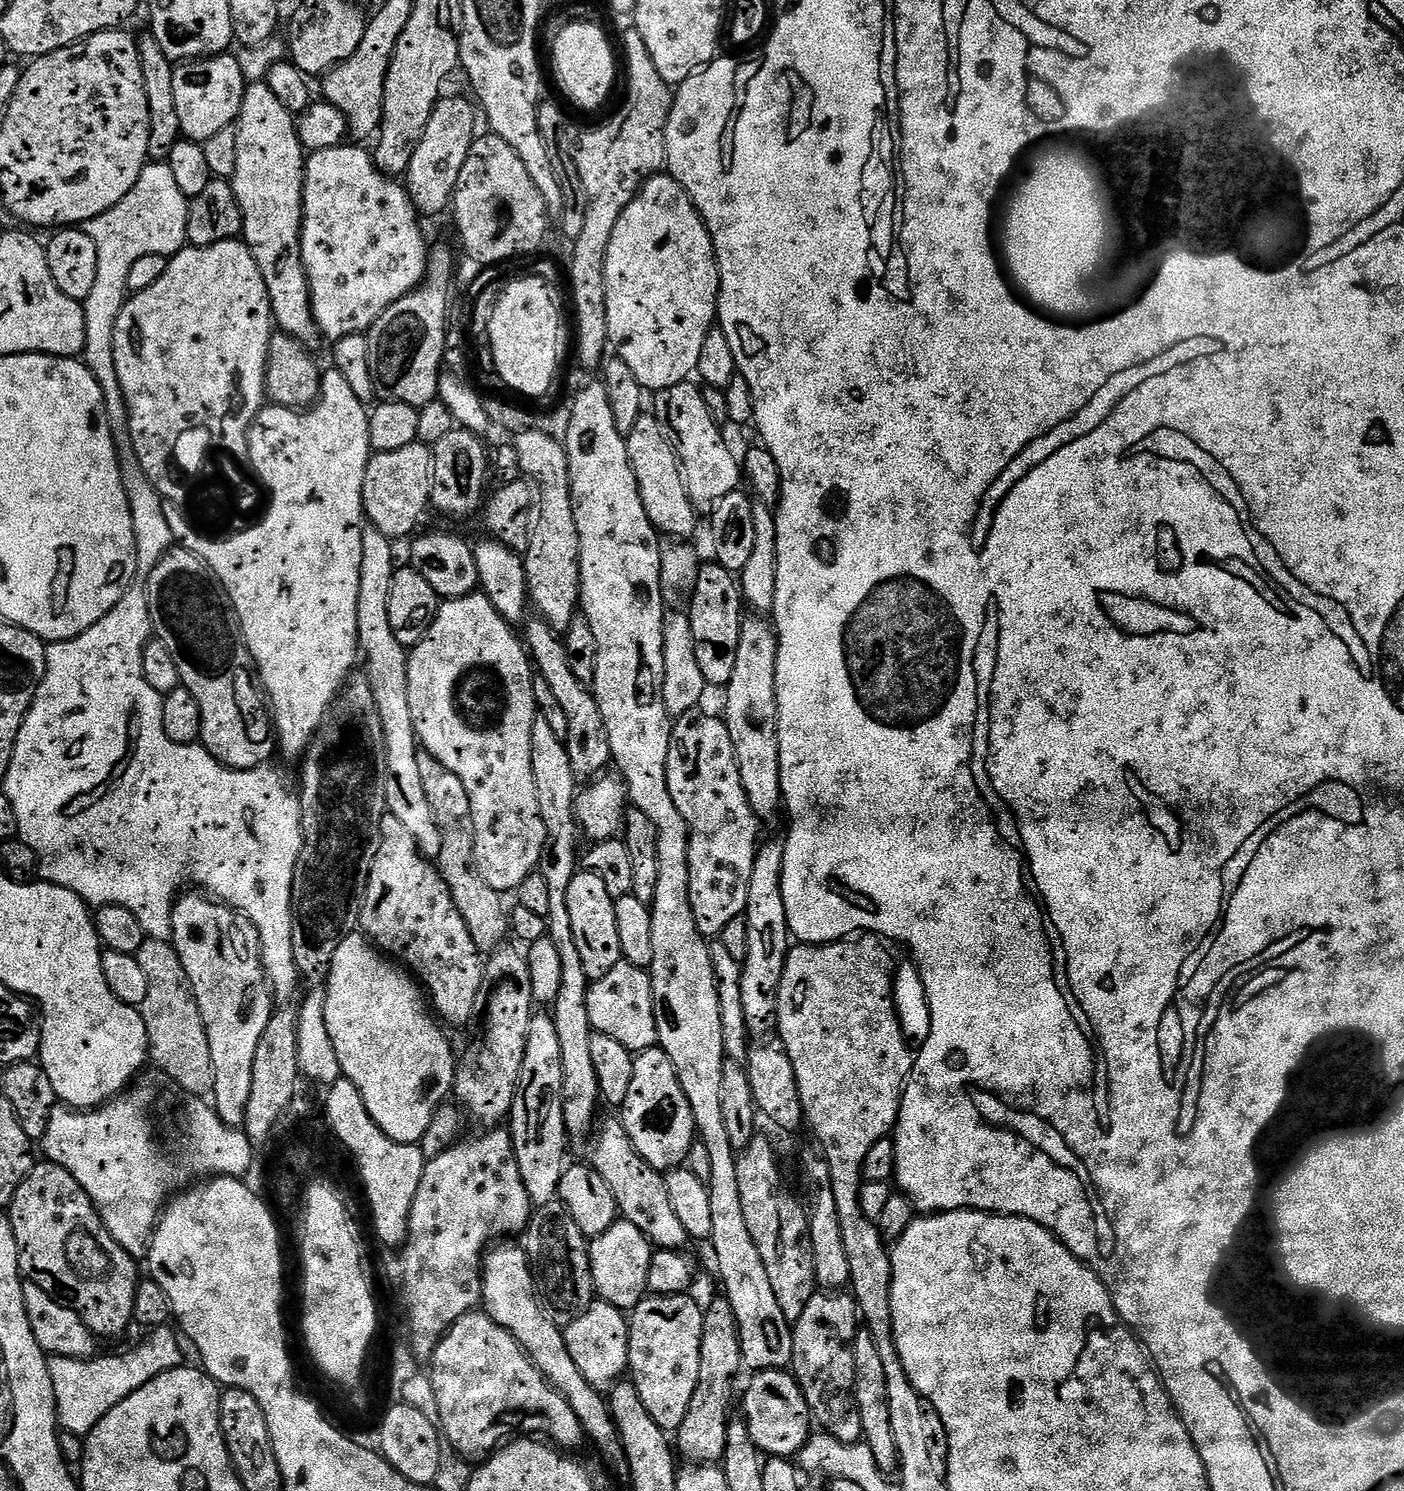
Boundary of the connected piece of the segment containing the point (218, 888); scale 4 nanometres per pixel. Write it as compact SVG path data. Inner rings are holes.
M149 162L144 165L142 174L138 174L138 182L134 182L134 190L130 190L130 194L126 194L126 198L122 198L122 202L118 202L118 206L110 206L110 210L106 210L106 214L98 214L98 218L88 221L86 225L86 231L90 234L90 238L94 238L94 246L98 246L98 279L94 281L94 286L90 290L90 298L86 298L82 302L86 318L86 346L82 353L82 363L92 371L104 395L104 405L114 438L116 457L120 463L122 486L126 490L126 498L130 502L130 514L134 522L136 579L132 581L126 594L118 602L118 606L114 606L114 610L110 610L110 614L106 614L106 618L102 618L97 624L90 626L90 630L78 634L73 640L57 640L47 645L46 674L42 678L34 702L22 722L22 730L18 730L18 738L14 742L14 754L10 758L10 770L6 770L6 778L2 781L2 790L6 794L6 798L10 798L10 806L14 806L16 836L22 842L26 842L26 846L30 846L30 850L34 850L38 876L43 883L62 886L78 898L82 898L89 906L106 904L122 906L126 910L130 910L130 914L134 914L134 918L138 918L138 922L142 922L145 937L166 941L171 941L172 938L172 906L178 899L178 893L181 891L179 888L184 883L197 884L200 887L197 889L203 890L209 897L242 913L258 930L261 941L276 940L278 947L288 950L292 946L292 879L302 850L302 822L300 821L300 802L297 793L293 789L292 792L288 789L283 774L278 769L272 768L273 766L261 766L250 770L227 768L225 764L218 763L199 742L194 744L170 742L170 738L166 738L166 730L162 730L164 697L158 694L158 690L154 690L154 686L150 686L150 682L146 682L146 678L142 674L142 654L148 641L154 636L150 618L150 602L148 601L148 576L154 574L154 566L158 566L161 558L174 547L174 541L170 522L166 522L165 497L160 497L161 489L152 483L149 476L141 473L138 454L134 450L130 422L128 421L128 407L124 401L122 386L118 382L118 370L114 366L114 330L118 322L118 314L122 314L124 304L130 295L126 286L126 278L130 275L130 269L133 268L134 262L138 262L138 258L146 258L146 254L162 254L171 258L188 244L188 231L186 230L188 201L189 197L182 194L181 188L178 187L178 181L174 179L174 174L167 162Z

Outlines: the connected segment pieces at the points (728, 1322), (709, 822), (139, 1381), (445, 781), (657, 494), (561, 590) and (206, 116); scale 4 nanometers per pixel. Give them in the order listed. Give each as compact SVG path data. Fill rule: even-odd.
M720 1294L704 1308L702 1346L698 1362L698 1386L690 1398L686 1419L674 1434L674 1448L681 1461L692 1466L719 1465L726 1454L726 1430L733 1415L732 1395L736 1392L735 1376L742 1372L744 1359L738 1338L738 1322L728 1297Z
M700 711L675 717L666 782L670 798L688 827L690 910L694 910L694 922L698 922L701 934L716 938L729 922L744 914L761 825L746 798L746 790L742 790L742 774L738 774L730 730L719 715L707 716Z
M168 1326L155 1329L145 1344L140 1344L121 1356L97 1354L87 1360L51 1357L48 1369L50 1382L54 1386L57 1425L65 1432L87 1437L91 1428L98 1426L98 1422L102 1422L102 1418L106 1418L106 1414L118 1406L118 1402L130 1398L134 1390L142 1390L142 1386L158 1378L158 1374L181 1367L185 1363L184 1352L180 1349L181 1337L170 1329Z
M421 750L418 754L418 770L422 777L422 790L426 790L426 798L430 801L430 810L434 814L437 826L440 827L440 837L442 838L442 850L438 857L440 876L450 890L458 914L462 914L462 922L466 922L466 930L470 930L470 938L474 938L476 951L481 954L491 954L503 945L500 943L504 939L509 939L510 912L507 907L504 909L504 904L500 901L503 900L501 893L496 892L494 886L486 886L486 878L482 878L482 874L478 874L476 836L474 831L472 832L471 826L468 825L468 820L473 819L470 794L466 794L466 786L462 786L462 778L458 778L458 774L446 770L446 766L442 766L442 762L438 762L438 758L434 758L429 752Z
M645 414L638 418L634 430L627 436L628 457L634 470L634 478L638 482L638 490L642 494L642 506L646 506L646 514L656 528L657 533L668 538L692 538L696 532L698 513L690 502L688 488L684 485L684 474L680 471L680 460L673 450L671 442L666 438L662 426L655 415Z
M531 428L525 432L515 433L514 443L516 449L518 450L518 462L520 463L521 473L529 481L535 482L538 485L538 508L540 504L540 513L535 513L534 519L530 524L530 531L528 533L528 548L522 553L524 557L524 565L526 566L526 582L528 583L528 599L530 601L531 607L536 608L539 615L549 626L555 628L557 632L563 634L568 631L570 622L578 615L578 605L580 603L580 543L578 542L578 526L574 522L574 510L572 509L572 479L570 478L570 470L568 469L568 450L564 447L563 443L551 431L544 432L540 428Z
M232 54L181 63L174 74L174 102L183 139L203 142L218 134L218 130L235 124L245 87L244 68Z

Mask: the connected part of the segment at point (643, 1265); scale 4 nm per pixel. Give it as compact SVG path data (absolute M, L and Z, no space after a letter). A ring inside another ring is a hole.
M617 1219L606 1234L595 1237L588 1245L595 1295L621 1310L637 1308L649 1295L648 1279L653 1251L652 1241L646 1238L642 1230L638 1230L638 1226L634 1226L634 1222Z

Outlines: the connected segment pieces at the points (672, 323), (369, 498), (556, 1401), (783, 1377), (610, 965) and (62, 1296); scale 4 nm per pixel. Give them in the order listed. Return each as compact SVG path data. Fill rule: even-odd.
M667 174L651 176L649 180L644 182L644 187L641 188L640 193L630 202L630 206L626 206L626 210L622 210L622 218L618 218L618 226L614 226L614 234L610 234L610 246L606 250L604 277L606 278L608 343L614 349L615 355L620 356L622 362L626 362L626 366L630 366L634 378L638 378L638 382L649 393L655 394L670 386L685 383L691 377L688 375L693 375L696 372L698 357L702 354L702 345L706 343L706 334L710 334L710 330L718 320L716 300L720 296L720 267L716 261L716 251L708 233L708 227L698 214L692 199L686 194L686 190L682 190L682 186L673 176Z
M419 442L402 446L402 450L386 450L369 456L362 486L367 523L382 530L382 534L386 534L393 542L399 542L403 536L411 537L432 502L433 470L431 447Z
M473 1310L458 1318L455 1326L440 1337L440 1344L432 1353L430 1363L430 1377L438 1400L438 1413L441 1414L439 1429L464 1460L483 1462L501 1447L502 1442L517 1434L547 1438L561 1450L572 1450L568 1448L580 1448L586 1444L584 1427L578 1414L574 1414L574 1409L570 1407L570 1402L566 1402L562 1393L552 1387L550 1381L538 1371L535 1362L524 1353L522 1346L508 1331L498 1326L498 1322L491 1320L487 1312Z
M775 1368L757 1372L751 1377L748 1389L744 1392L744 1412L742 1419L754 1438L754 1446L765 1457L799 1457L802 1446L806 1446L809 1436L814 1432L812 1411L791 1371Z
M576 871L570 890L566 890L566 910L570 910L570 930L574 930L574 942L582 957L586 978L589 982L606 978L606 974L622 962L622 942L618 942L616 902L606 891L602 878L598 878L598 874Z
M51 1162L33 1163L30 1174L18 1186L11 1204L6 1209L8 1221L14 1230L14 1242L18 1246L18 1262L20 1274L24 1280L34 1282L50 1294L62 1306L74 1310L86 1322L86 1326L97 1338L104 1336L120 1336L134 1324L134 1298L136 1286L142 1279L138 1269L138 1261L106 1230L92 1199L74 1182L74 1174L62 1170L62 1166Z

